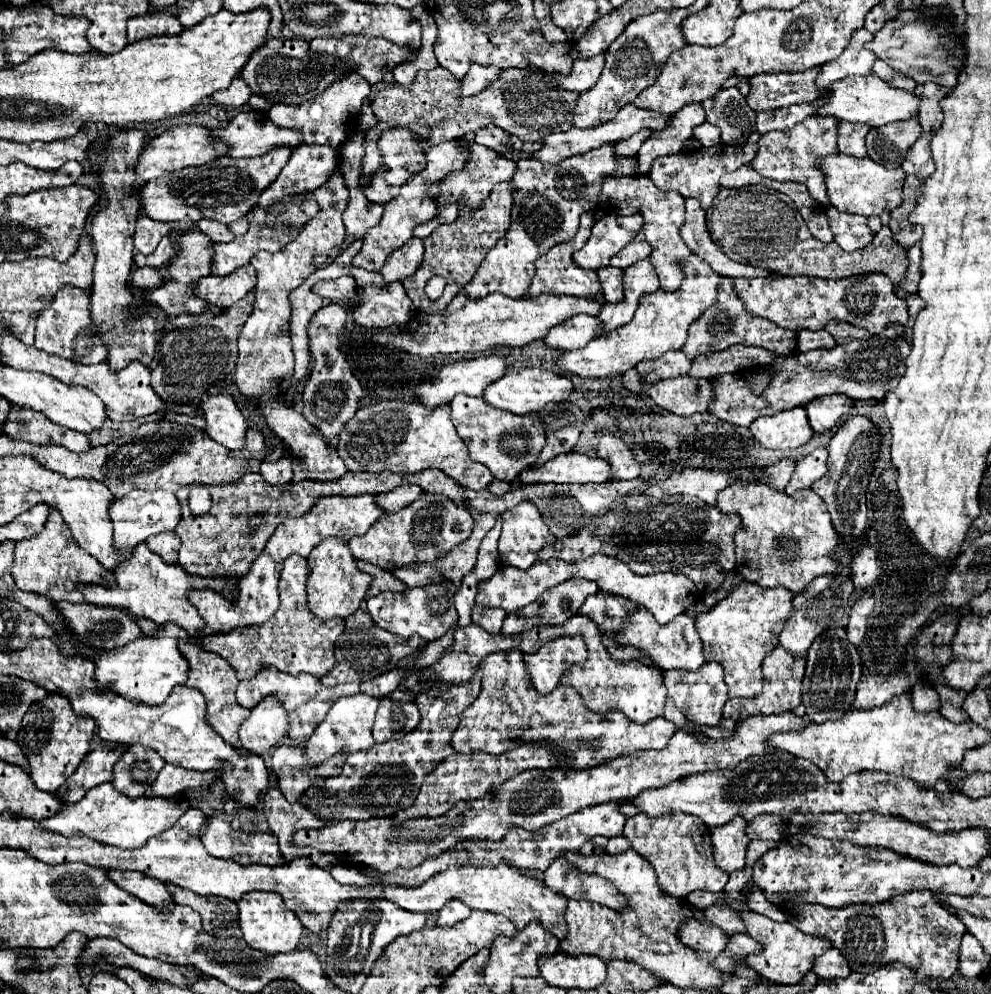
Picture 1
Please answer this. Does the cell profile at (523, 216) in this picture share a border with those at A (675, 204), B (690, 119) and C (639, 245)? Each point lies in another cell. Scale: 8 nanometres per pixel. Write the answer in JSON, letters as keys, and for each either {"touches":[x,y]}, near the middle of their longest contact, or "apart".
{"A":{"touches":[603,180]},"B":{"touches":[636,166]},"C":"apart"}

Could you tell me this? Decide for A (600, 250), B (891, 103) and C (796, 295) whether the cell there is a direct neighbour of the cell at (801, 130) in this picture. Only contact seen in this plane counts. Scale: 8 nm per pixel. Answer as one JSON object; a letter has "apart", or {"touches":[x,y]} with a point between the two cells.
{"A":"apart","B":{"touches":[827,115]},"C":"apart"}

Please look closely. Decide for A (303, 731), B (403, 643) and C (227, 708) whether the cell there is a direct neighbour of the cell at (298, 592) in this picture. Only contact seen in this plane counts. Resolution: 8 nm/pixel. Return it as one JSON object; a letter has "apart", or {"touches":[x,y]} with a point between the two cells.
{"A":{"touches":[281,671]},"B":{"touches":[338,637]},"C":{"touches":[221,657]}}

